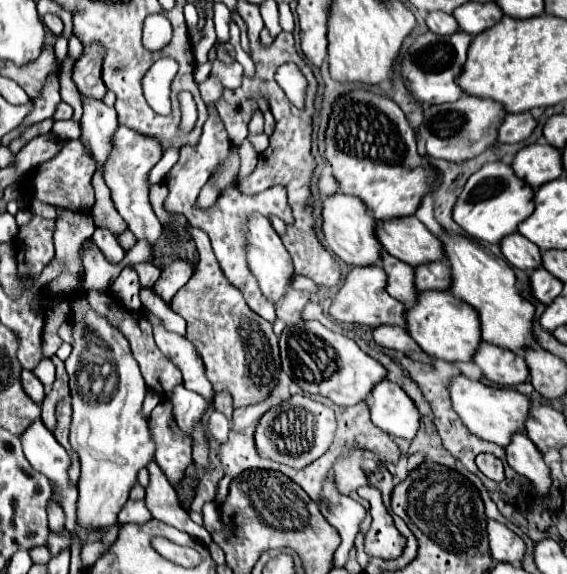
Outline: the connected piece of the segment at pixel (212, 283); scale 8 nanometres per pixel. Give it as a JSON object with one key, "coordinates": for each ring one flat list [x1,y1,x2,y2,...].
{"coordinates":[[180,216,174,224,184,228,192,236,200,260,194,268,192,278,176,292,170,308,188,322,186,338,200,354,206,368,206,378,212,382,214,394,228,392,232,396,234,408,258,404,272,394,282,372,278,336,274,334,272,324,258,316,246,304,242,292,224,278,224,272,214,256,210,238,202,230,192,228,188,220]]}

